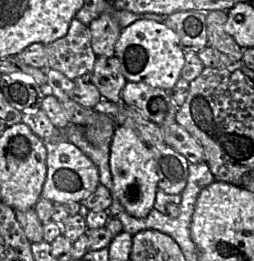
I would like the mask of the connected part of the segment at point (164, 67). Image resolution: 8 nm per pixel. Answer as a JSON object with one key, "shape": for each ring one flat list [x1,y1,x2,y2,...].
{"shape":[[140,19,122,29,115,44,115,56,127,81,144,82,151,87,172,89,181,77,185,64,185,52,178,34,164,22]]}

